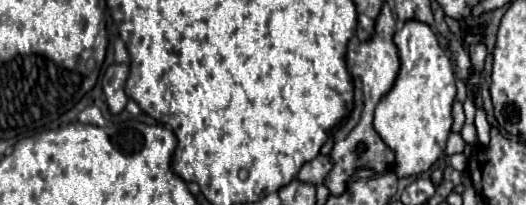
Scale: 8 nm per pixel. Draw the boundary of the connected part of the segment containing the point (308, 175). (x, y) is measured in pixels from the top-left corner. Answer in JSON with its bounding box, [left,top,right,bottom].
[298,154,332,186]

